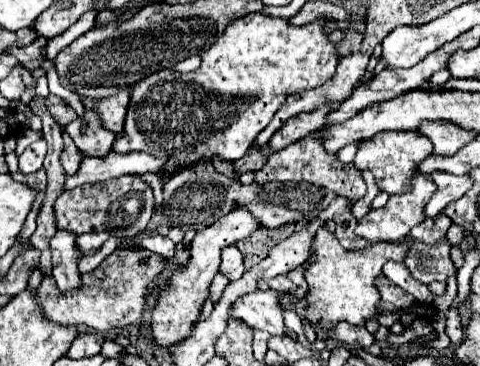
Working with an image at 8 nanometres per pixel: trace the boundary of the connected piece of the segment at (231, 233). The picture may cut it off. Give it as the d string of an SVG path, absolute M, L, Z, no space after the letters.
M235 206L227 216L213 222L205 230L197 232L197 236L191 242L191 260L189 260L189 264L183 266L181 270L177 270L177 272L173 272L171 286L163 288L161 298L153 306L151 328L153 328L155 342L159 346L171 346L171 344L177 344L183 338L191 336L193 324L199 320L201 306L203 306L203 302L209 294L211 280L219 270L221 250L229 244L237 244L239 240L251 236L259 228L261 228L261 224L255 220L255 216L245 206Z

